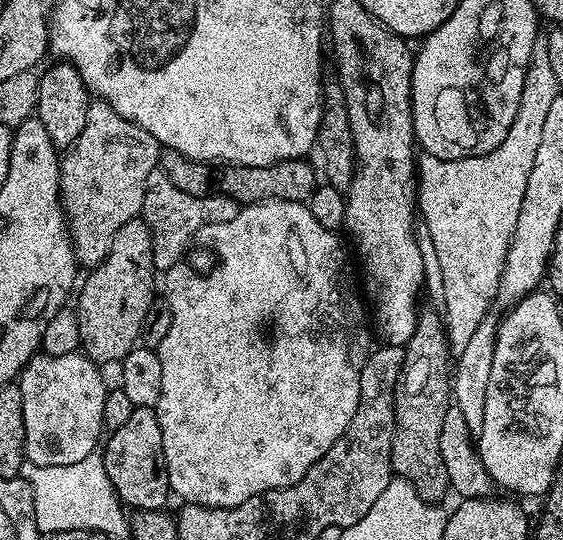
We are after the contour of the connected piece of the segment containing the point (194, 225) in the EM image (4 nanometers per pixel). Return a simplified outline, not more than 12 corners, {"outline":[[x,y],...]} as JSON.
{"outline":[[160,168],[148,172],[140,215],[155,271],[185,259],[208,224],[236,220],[221,192],[180,192]]}

